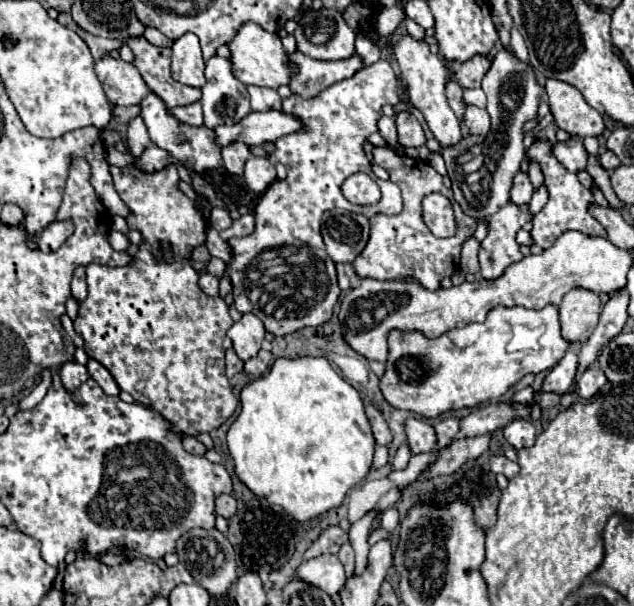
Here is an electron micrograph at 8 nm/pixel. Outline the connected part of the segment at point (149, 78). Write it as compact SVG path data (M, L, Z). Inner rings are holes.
M143 35L127 37L125 45L131 47L135 55L133 65L141 71L147 87L159 95L169 109L199 101L201 89L183 85L171 77L171 49L151 45Z

